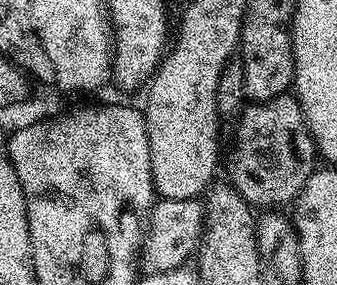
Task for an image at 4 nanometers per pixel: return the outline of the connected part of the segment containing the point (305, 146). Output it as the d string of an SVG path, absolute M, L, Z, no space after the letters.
M285 92L280 97L274 97L265 103L248 104L240 116L234 133L235 150L232 151L231 162L227 165L227 171L231 175L229 184L256 210L275 211L280 207L290 206L298 198L309 175L317 168L315 140L307 130L299 100L290 92Z

